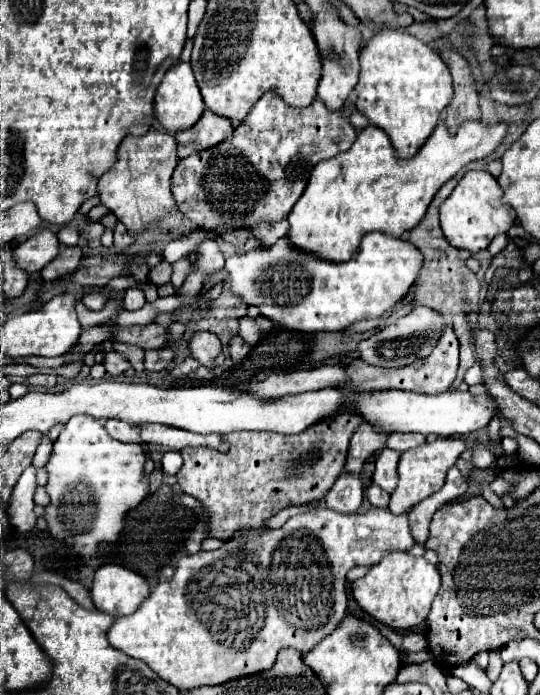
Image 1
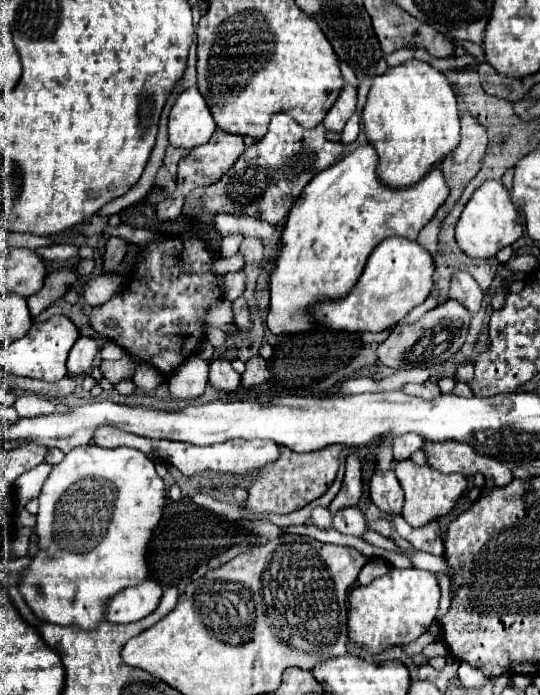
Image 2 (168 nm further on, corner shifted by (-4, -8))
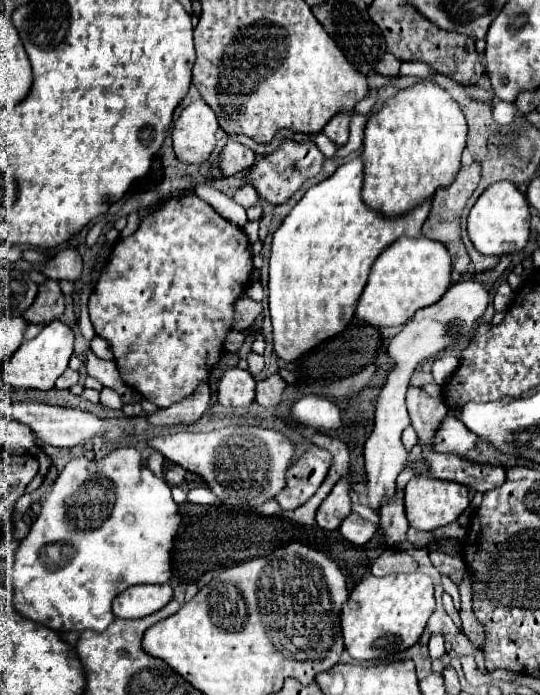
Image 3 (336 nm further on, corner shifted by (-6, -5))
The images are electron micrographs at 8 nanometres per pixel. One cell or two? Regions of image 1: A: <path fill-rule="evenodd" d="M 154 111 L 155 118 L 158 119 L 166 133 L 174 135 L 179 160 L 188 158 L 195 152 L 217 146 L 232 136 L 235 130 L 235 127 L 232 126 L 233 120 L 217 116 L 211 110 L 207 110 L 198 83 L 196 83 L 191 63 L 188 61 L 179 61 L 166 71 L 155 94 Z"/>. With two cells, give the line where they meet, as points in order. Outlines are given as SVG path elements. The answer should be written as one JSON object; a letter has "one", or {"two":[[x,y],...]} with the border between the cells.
{"A":{"two":[[206,109],[194,125],[190,128],[176,131],[173,134]]}}

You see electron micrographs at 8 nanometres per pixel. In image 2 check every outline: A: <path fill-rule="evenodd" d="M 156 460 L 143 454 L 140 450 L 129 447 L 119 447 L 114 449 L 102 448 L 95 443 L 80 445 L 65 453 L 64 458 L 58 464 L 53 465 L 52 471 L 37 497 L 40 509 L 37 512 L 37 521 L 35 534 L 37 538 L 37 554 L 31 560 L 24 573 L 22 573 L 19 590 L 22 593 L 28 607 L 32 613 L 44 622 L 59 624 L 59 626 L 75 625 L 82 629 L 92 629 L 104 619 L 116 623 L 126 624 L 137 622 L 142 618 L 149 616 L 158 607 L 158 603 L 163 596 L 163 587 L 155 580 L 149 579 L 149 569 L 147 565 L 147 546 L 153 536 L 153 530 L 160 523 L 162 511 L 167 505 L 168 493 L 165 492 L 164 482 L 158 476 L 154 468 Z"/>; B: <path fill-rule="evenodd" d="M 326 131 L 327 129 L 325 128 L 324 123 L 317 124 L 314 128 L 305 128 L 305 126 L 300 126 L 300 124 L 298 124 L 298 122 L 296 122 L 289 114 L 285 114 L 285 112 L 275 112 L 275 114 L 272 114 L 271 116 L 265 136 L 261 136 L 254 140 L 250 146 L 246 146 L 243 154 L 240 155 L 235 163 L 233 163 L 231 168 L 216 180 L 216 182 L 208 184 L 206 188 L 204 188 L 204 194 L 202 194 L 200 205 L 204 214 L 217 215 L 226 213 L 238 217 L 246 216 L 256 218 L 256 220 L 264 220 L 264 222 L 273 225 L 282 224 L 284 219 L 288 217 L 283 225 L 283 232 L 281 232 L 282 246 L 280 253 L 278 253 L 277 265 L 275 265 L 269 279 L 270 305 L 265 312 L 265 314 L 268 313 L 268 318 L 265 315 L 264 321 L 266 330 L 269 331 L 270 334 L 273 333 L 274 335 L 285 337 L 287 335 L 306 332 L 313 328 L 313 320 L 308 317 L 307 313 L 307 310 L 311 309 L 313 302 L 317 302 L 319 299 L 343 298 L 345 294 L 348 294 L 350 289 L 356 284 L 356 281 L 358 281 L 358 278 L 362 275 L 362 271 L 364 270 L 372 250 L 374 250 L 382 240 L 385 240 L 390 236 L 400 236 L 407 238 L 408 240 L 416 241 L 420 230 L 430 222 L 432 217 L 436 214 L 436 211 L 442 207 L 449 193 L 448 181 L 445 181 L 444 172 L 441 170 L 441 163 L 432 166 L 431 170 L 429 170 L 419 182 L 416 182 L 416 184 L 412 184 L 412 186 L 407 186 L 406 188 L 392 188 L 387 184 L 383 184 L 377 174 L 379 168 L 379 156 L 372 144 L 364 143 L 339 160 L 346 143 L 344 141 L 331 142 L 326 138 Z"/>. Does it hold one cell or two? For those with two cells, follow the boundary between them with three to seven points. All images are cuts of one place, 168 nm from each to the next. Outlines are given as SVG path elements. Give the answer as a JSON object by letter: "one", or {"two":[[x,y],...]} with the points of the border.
{"A":{"two":[[148,579],[143,579],[134,585],[127,585],[113,594],[104,604],[105,618]]},"B":{"two":[[339,160],[320,171],[303,188],[301,194],[289,209],[288,216]]}}

